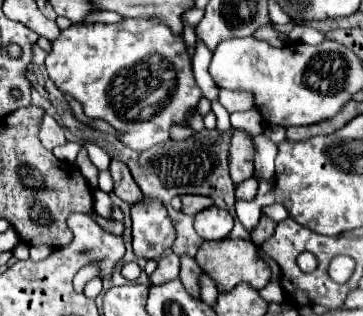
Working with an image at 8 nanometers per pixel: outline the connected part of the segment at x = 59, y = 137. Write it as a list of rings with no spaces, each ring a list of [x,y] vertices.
[[[45,114],[45,116],[41,118],[39,140],[41,140],[43,146],[49,148],[49,150],[53,150],[55,146],[61,146],[61,144],[67,142],[67,140],[65,140],[65,134],[63,134],[63,128],[61,128],[49,114]]]

